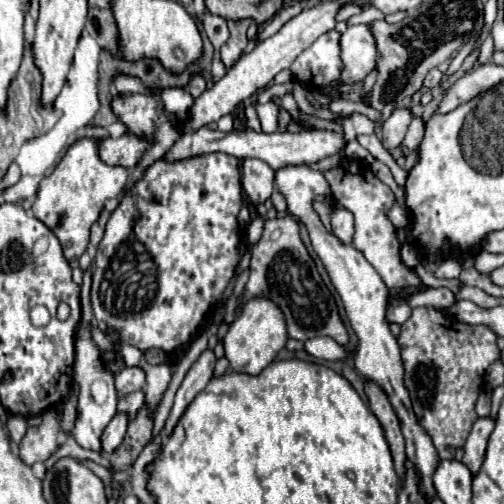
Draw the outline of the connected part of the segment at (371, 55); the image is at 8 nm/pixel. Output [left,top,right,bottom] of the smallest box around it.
[340,24,376,82]

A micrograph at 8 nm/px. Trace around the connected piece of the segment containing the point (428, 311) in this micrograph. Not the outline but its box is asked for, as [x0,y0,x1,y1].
[398,307,500,458]

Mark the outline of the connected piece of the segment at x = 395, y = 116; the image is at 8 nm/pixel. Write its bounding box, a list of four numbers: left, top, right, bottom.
[384,108,412,150]

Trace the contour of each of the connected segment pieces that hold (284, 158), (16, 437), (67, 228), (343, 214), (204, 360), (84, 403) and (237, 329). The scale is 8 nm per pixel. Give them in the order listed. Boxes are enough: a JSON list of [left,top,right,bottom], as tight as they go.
[[166,128,346,170],[8,416,28,442],[32,138,128,262],[332,206,354,244],[164,350,216,434],[72,270,116,452],[224,296,288,374]]

